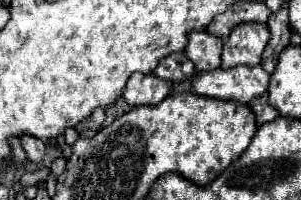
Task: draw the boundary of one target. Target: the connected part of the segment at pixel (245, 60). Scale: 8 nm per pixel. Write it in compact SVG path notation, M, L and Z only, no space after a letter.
M241 23L231 31L223 45L223 63L221 67L237 65L259 65L261 53L267 45L269 31L259 23Z

